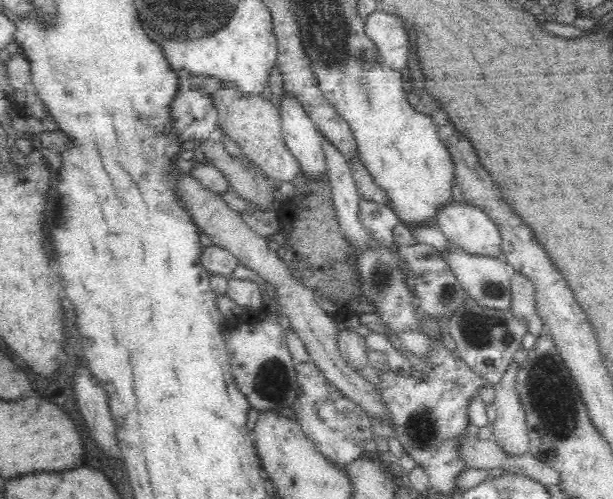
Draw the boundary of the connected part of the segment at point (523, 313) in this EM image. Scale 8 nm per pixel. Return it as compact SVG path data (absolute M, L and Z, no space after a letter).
M511 271L511 295L510 311L516 315L516 319L524 320L530 334L540 336L543 333L544 323L535 307L533 283L526 276Z

